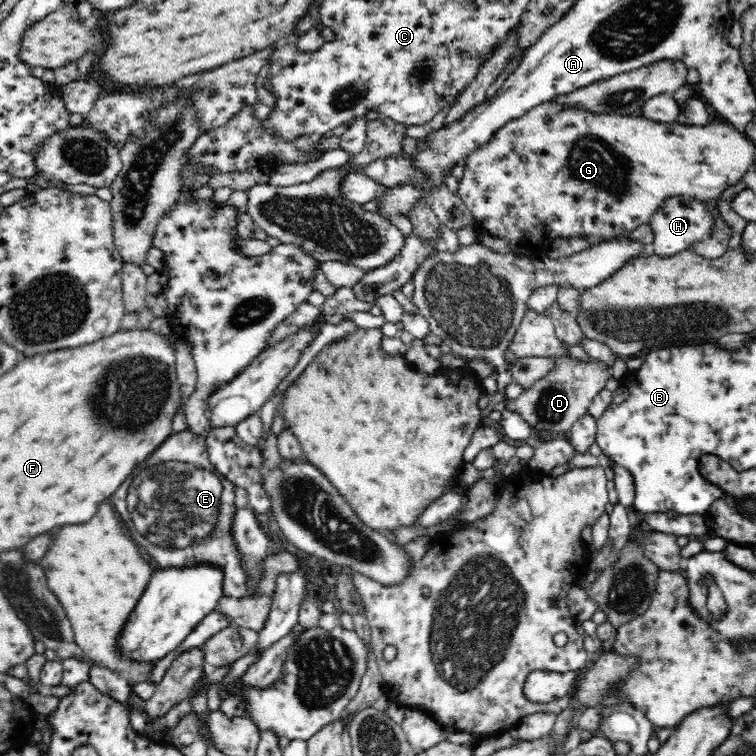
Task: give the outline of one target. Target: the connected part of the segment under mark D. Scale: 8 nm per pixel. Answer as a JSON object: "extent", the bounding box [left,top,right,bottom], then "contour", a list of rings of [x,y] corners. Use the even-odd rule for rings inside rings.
{"extent":[504,357,608,443],"contour":[[[553,357],[554,368],[546,376],[538,379],[530,388],[517,397],[504,400],[508,411],[520,414],[528,426],[535,431],[532,438],[542,443],[550,439],[565,438],[573,424],[580,420],[592,404],[593,398],[604,389],[608,380],[606,364],[597,361],[584,363],[572,357]]]}

